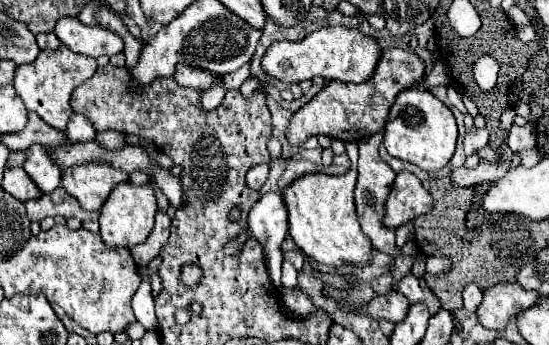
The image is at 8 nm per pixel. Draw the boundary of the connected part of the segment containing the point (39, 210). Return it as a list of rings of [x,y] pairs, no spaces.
[[[59,187],[49,194],[43,194],[43,198],[39,200],[29,200],[25,204],[27,208],[27,216],[31,222],[41,222],[47,216],[63,216],[63,218],[77,218],[77,220],[97,220],[99,212],[87,212],[79,206],[79,202],[75,202],[75,198],[71,198],[69,194]]]

